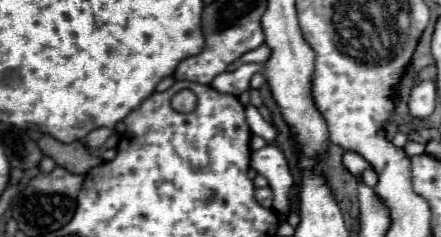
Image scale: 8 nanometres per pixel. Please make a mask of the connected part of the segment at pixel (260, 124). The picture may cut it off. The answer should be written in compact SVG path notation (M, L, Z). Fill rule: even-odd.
M246 106L246 120L248 120L248 126L254 134L258 134L260 138L264 138L268 144L276 144L276 138L278 138L278 130L268 124L254 106Z

